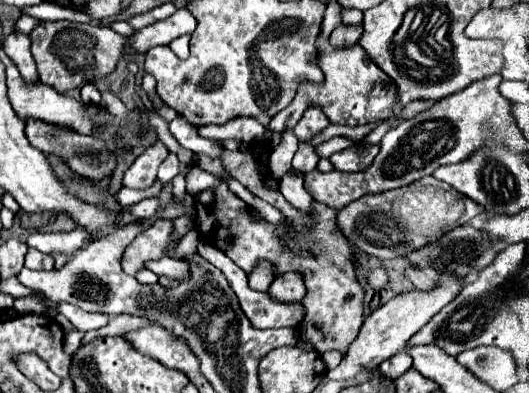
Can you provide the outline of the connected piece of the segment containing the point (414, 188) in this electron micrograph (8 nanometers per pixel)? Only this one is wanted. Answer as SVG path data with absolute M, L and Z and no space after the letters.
M428 175L424 179L418 179L416 183L410 183L408 187L366 195L352 201L348 207L336 211L336 223L340 231L344 231L344 237L366 255L376 259L394 259L442 237L450 229L458 227L458 223L468 223L482 211L484 209L472 199L466 199L458 191L452 191L448 183Z

